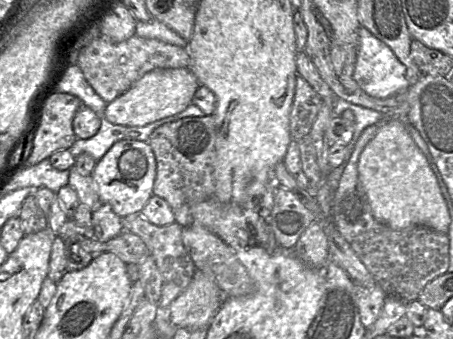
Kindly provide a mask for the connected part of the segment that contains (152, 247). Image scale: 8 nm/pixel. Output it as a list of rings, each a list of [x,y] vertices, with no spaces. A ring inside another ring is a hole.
[[[134,214],[122,219],[122,228],[124,230],[118,236],[109,241],[100,242],[95,237],[93,227],[80,227],[72,220],[67,220],[62,225],[59,236],[64,240],[78,242],[83,249],[92,255],[111,252],[126,264],[138,265],[152,256],[163,281],[158,307],[168,309],[173,300],[189,285],[197,270],[182,242],[183,227],[176,222],[165,226],[157,226],[150,223],[141,214]]]

